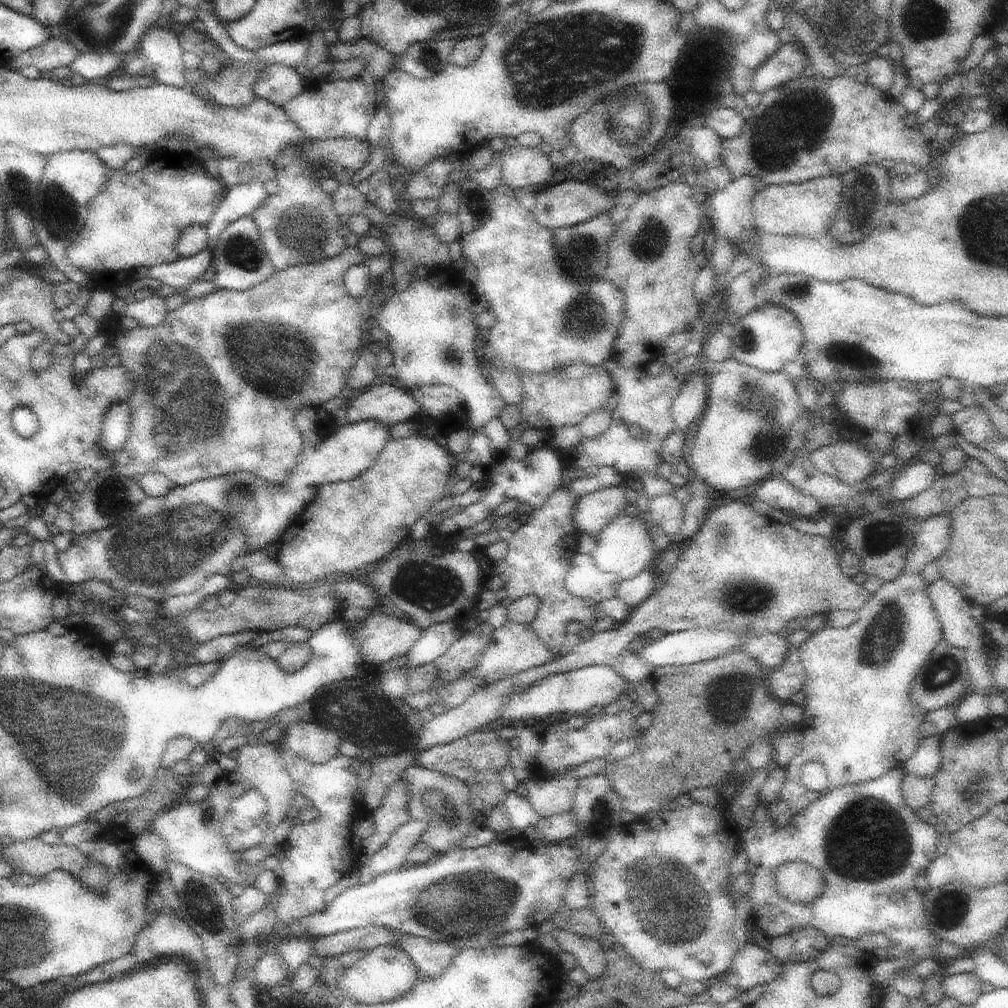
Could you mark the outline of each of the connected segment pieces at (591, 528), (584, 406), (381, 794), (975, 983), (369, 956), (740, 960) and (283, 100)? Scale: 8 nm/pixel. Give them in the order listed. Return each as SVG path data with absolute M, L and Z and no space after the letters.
M603 488L577 500L573 520L579 534L597 536L607 524L611 524L625 510L627 500L621 488Z
M573 362L551 374L525 372L519 374L519 378L523 384L523 400L519 404L523 422L527 422L533 428L543 428L549 434L563 426L579 426L595 410L613 404L615 396L615 382L603 364L587 366L581 362Z
M721 502L711 508L697 536L683 548L683 554L673 566L667 582L639 604L623 624L593 634L587 642L583 640L575 650L551 664L537 666L499 680L493 686L479 688L457 708L447 710L443 716L433 716L429 722L421 722L419 742L413 750L371 760L371 778L363 788L363 804L373 816L373 812L383 804L387 790L401 778L403 770L415 762L421 750L447 746L481 726L499 722L513 694L527 690L551 674L565 674L589 666L615 666L619 652L653 628L661 628L665 634L679 634L693 628L719 632L729 630L753 636L779 634L783 626L789 626L801 616L809 618L821 612L831 614L835 608L859 612L871 596L873 594L855 584L853 578L841 574L839 554L833 550L827 536L805 534L789 524L773 522L771 516L755 512L749 502Z
M975 970L969 974L953 974L953 976L939 978L939 986L945 990L945 996L955 998L961 1006L977 1004L977 1000L983 996L979 984L981 978L977 976Z
M379 946L371 952L367 952L351 968L347 968L337 978L337 986L343 990L343 994L347 998L355 1000L357 1004L375 1006L375 1004L387 1004L387 1002L393 1002L393 1000L407 996L419 978L421 978L421 974L419 974L417 966L411 962L411 958L407 956L407 952L403 952L401 948Z
M747 942L743 950L735 952L731 972L735 972L737 978L739 978L737 990L745 994L745 992L749 992L755 986L771 984L785 970L783 970L779 960L775 960L775 956L769 950L763 950L757 944Z
M271 64L265 70L265 74L255 82L255 98L263 98L277 106L285 106L293 98L301 96L305 84L307 82L295 72L295 68Z

